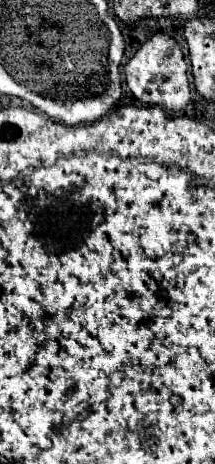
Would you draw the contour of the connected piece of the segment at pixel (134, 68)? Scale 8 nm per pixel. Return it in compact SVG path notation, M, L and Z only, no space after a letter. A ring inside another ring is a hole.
M165 33L151 35L141 49L125 63L125 81L131 93L143 101L145 105L159 105L169 113L181 111L189 103L189 79L187 78L187 65L183 61L181 47L177 41Z

